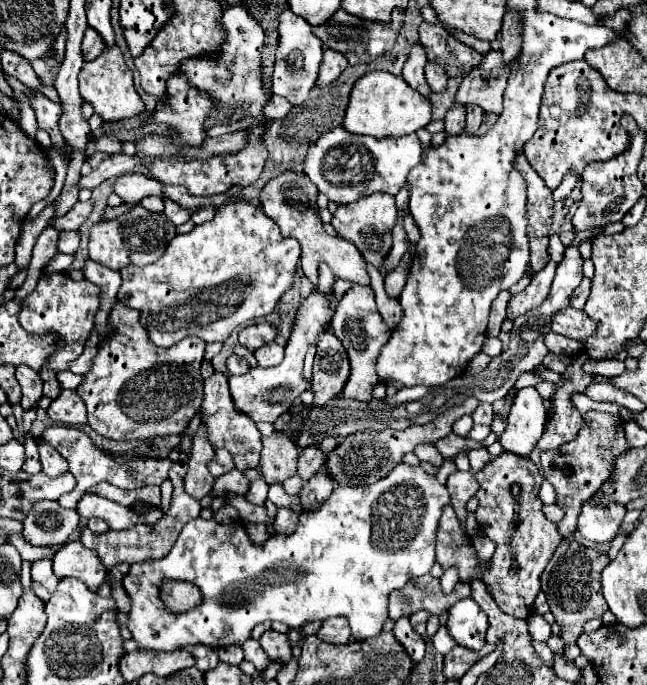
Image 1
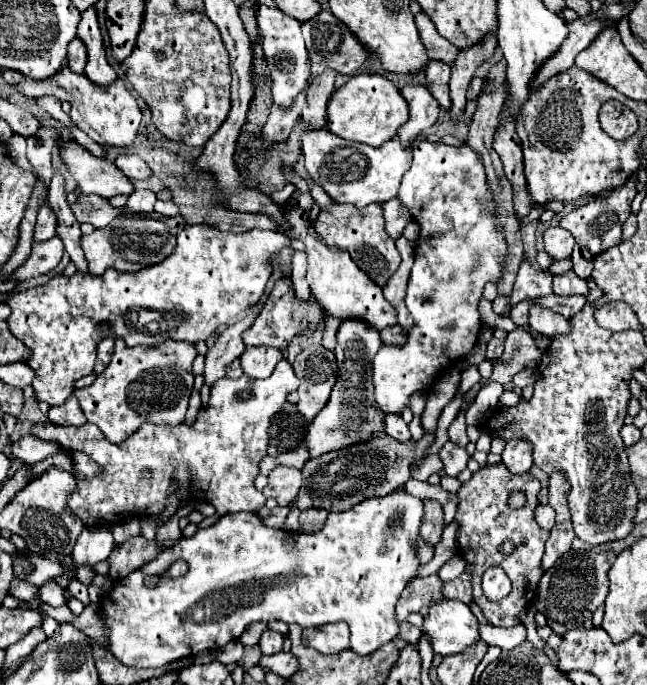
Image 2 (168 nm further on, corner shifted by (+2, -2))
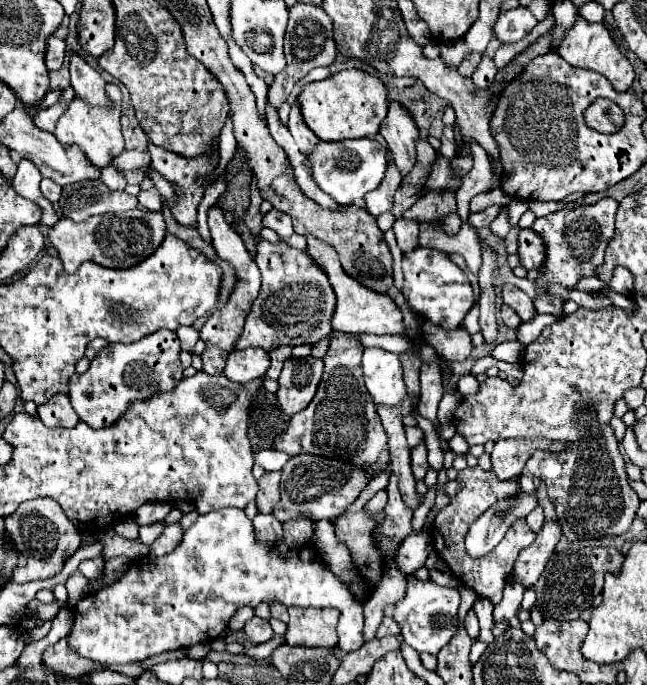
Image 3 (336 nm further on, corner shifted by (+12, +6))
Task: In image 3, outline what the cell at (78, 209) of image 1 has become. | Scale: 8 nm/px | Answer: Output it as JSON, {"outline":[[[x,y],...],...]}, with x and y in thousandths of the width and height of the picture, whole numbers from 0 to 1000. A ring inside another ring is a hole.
{"outline":[[[124,264],[99,273],[93,299],[99,317],[111,323],[133,323],[142,314],[182,311],[213,302],[213,293],[195,279],[170,279],[158,264]]]}

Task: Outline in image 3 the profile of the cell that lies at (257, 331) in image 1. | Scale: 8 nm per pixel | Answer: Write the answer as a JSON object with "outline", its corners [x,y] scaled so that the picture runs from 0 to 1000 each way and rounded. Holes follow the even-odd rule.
{"outline":[[[402,352],[393,378],[405,399],[405,422],[380,463],[365,509],[380,509],[389,504],[417,512],[430,504],[482,504],[513,486],[510,463],[519,439],[516,425],[501,396],[482,384],[473,366],[451,364],[439,352]]]}

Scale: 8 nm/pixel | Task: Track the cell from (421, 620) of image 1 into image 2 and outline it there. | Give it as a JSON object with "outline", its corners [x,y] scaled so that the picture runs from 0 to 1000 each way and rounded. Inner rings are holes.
{"outline":[[[628,907],[618,912],[618,924],[615,924],[615,930],[618,930],[618,933],[624,933],[624,936],[631,936],[631,939],[643,942],[643,939],[649,936],[649,927],[652,927],[652,921],[649,921],[646,915],[640,915],[640,912],[628,909]]]}

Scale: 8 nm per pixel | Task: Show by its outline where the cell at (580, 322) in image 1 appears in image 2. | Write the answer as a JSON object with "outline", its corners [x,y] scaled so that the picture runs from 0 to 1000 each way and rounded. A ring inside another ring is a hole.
{"outline":[[[822,445],[819,448],[819,477],[844,492],[856,492],[862,486],[875,486],[875,480],[881,480],[881,469],[838,445]]]}

